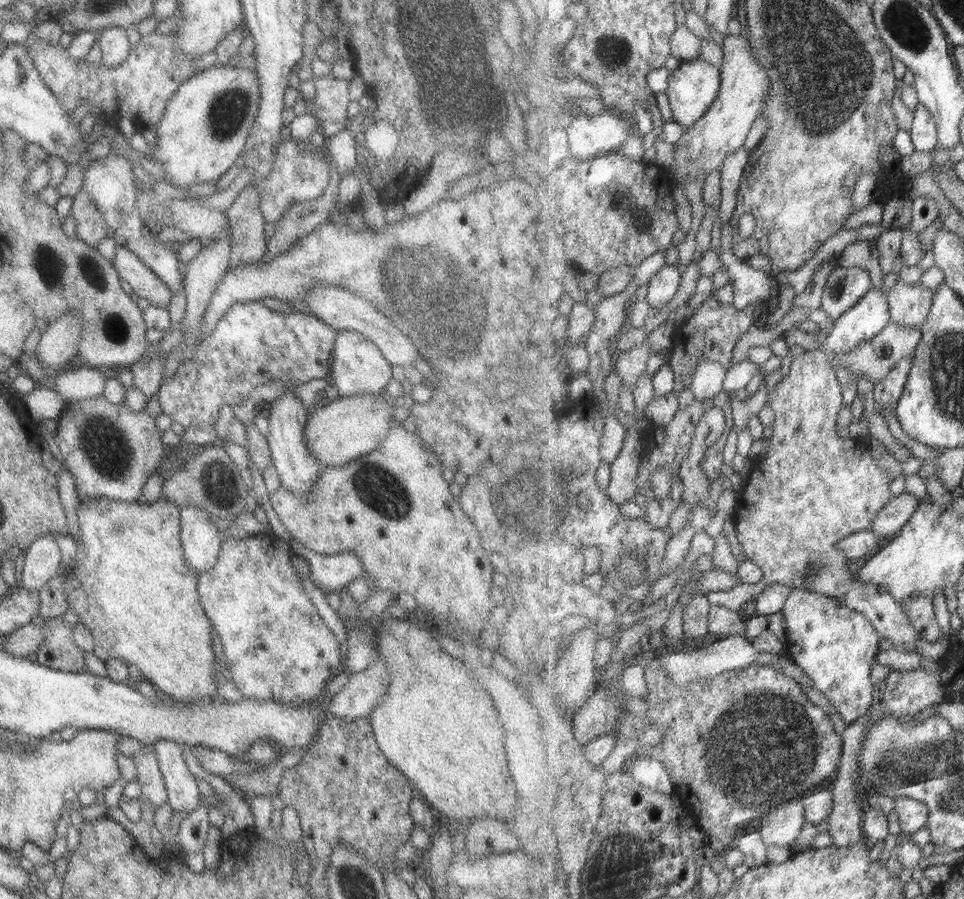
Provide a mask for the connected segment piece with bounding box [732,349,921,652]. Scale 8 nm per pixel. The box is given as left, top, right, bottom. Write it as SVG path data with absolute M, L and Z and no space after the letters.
M825 349L817 351L804 352L792 360L790 372L782 377L782 381L776 384L775 390L768 393L768 406L774 411L774 421L770 430L771 435L768 440L768 451L765 456L759 457L756 464L753 464L753 470L749 474L749 480L746 481L742 491L737 497L735 509L732 518L736 521L736 531L738 532L739 542L744 548L746 558L751 562L757 563L764 572L762 582L765 584L781 583L791 588L801 588L822 594L823 596L838 599L840 605L851 608L873 623L873 626L879 631L879 634L886 639L892 640L894 643L901 645L903 650L913 651L915 643L921 640L920 634L911 624L910 618L907 617L907 608L904 604L899 604L898 600L885 588L878 584L868 583L857 579L858 572L851 570L851 560L845 556L845 553L839 548L838 543L851 536L852 534L867 530L873 526L877 515L885 508L885 505L892 499L891 482L895 480L893 474L885 472L879 467L876 460L865 460L861 458L861 442L857 442L857 438L846 438L839 435L840 428L837 427L837 416L841 412L844 405L843 388L836 376L836 370L831 368L829 364L829 353Z

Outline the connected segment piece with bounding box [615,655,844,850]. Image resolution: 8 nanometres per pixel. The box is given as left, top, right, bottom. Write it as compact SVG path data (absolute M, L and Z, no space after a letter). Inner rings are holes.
M659 655L645 669L645 682L648 695L646 716L637 717L624 711L622 723L615 731L620 741L632 738L639 740L649 728L663 729L664 736L656 747L647 745L630 756L621 768L630 769L638 755L657 759L663 764L672 781L676 784L675 793L680 799L687 796L689 810L697 812L697 822L703 826L709 844L715 850L732 848L745 827L755 818L765 817L771 809L806 796L813 786L825 782L840 767L843 752L843 737L836 734L834 724L823 708L809 700L805 689L799 682L783 675L779 670L767 664L753 663L741 670L731 670L709 678L709 682L690 682L685 686L676 686L661 669ZM715 808L727 808L727 824L713 824Z

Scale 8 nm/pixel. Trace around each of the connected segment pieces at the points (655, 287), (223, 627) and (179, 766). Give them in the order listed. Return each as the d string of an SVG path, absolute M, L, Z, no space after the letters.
M663 265L657 273L652 275L648 283L648 298L651 306L656 309L663 308L669 304L673 297L680 290L682 281L682 273L677 267L670 265Z
M272 533L265 535L253 535L241 538L225 537L222 541L219 554L215 564L206 570L197 574L197 594L198 603L203 609L203 613L212 629L215 630L217 638L223 644L223 656L225 656L226 666L232 678L232 684L240 693L242 698L253 698L255 700L275 700L280 704L304 706L311 704L313 700L317 700L321 696L321 691L324 690L326 682L333 676L343 672L341 665L341 656L339 655L339 643L331 631L323 624L321 618L318 616L311 599L306 593L301 583L300 575L296 572L294 567L294 560L296 557L290 551L290 548L278 539Z
M161 739L154 745L154 755L160 770L162 781L166 790L166 804L170 807L172 812L179 812L179 814L189 814L197 808L200 804L200 793L197 790L194 778L187 770L183 758L181 757L181 747L177 743Z

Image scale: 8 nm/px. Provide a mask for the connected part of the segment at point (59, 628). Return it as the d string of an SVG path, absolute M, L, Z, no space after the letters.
M66 617L44 619L42 639L37 647L35 662L63 672L86 672L83 651L73 643L72 624Z

